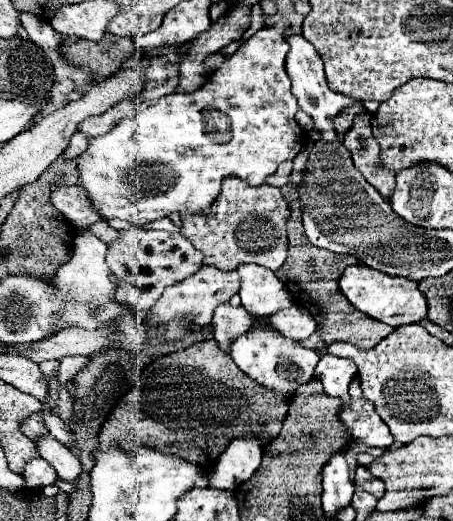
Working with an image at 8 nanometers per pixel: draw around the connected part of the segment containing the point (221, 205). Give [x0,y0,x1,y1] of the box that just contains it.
[182,177,290,271]

